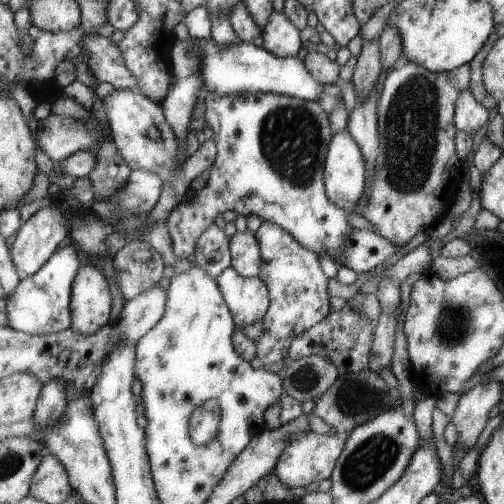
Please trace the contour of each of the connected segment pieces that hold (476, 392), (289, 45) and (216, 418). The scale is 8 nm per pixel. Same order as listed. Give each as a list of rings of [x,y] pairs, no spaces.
[[[485,380],[460,395],[454,417],[450,421],[458,431],[458,446],[469,451],[478,444],[480,433],[488,420],[488,412],[500,402],[501,385],[498,380]]]
[[[284,11],[273,13],[261,36],[263,38],[261,47],[278,58],[294,58],[304,52],[301,30],[286,18]]]
[[[217,400],[196,406],[191,418],[192,442],[197,445],[208,444],[218,436],[222,410]]]

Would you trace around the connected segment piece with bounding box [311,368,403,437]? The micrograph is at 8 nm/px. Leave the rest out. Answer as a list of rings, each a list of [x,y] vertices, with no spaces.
[[[367,368],[357,373],[339,374],[338,380],[323,395],[320,395],[311,413],[330,424],[337,434],[346,437],[356,426],[376,418],[384,410],[401,408],[402,404],[403,397],[398,388],[388,386],[381,375]]]

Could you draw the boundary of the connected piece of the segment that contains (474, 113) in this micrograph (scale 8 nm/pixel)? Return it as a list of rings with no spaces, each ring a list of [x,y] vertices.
[[[464,90],[456,100],[456,128],[474,135],[492,118],[493,112],[486,110],[469,90]]]

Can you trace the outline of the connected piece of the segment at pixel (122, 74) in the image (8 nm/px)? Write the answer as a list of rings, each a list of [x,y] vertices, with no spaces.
[[[86,33],[82,38],[82,48],[88,54],[90,70],[94,70],[102,83],[110,83],[118,90],[134,90],[136,94],[142,94],[138,78],[128,70],[126,56],[119,43],[113,42],[110,37]]]

